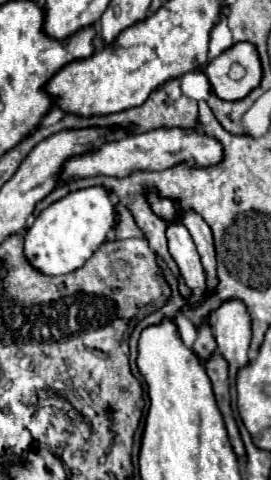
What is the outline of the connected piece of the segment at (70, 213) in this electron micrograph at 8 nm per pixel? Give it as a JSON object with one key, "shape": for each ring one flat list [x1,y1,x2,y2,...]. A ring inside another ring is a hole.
{"shape":[[104,186,76,190,38,214,24,236,24,254,30,264,44,274,68,274,84,266,84,262,106,242,106,236,114,226,116,204,110,198,110,190]]}

